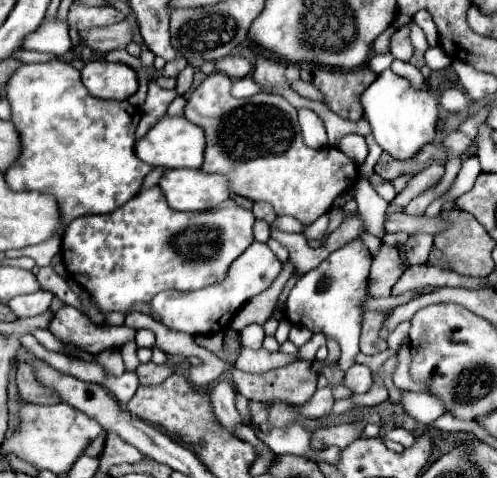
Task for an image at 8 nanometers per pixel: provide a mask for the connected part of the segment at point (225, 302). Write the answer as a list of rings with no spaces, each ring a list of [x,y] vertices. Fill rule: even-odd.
[[[252,242],[252,246],[248,246],[248,250],[240,258],[236,258],[236,262],[232,262],[224,282],[216,282],[216,286],[208,286],[194,292],[176,292],[176,290],[160,292],[156,298],[152,298],[150,306],[160,316],[160,322],[170,330],[186,332],[192,336],[214,334],[212,330],[226,328],[232,316],[250,298],[264,292],[276,280],[280,270],[282,270],[282,262],[274,256],[274,252],[262,242]]]

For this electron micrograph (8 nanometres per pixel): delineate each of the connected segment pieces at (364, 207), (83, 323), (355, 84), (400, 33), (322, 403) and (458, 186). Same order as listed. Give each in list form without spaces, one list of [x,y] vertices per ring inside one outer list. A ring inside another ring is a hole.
[[[360,177],[353,187],[354,198],[357,202],[357,211],[362,220],[362,234],[372,234],[382,238],[384,232],[384,215],[389,203],[382,199],[374,190],[368,179]]]
[[[62,306],[52,324],[50,324],[50,332],[70,344],[68,340],[76,340],[72,344],[76,344],[78,348],[86,350],[91,354],[98,354],[110,347],[122,347],[128,342],[134,340],[136,330],[128,328],[128,326],[108,326],[108,324],[94,324],[86,314],[82,314],[80,310],[72,308],[72,306]],[[56,332],[64,332],[64,334],[56,334]]]
[[[358,68],[350,72],[342,70],[316,70],[314,86],[328,96],[328,108],[338,116],[350,120],[350,116],[362,116],[362,106],[358,96],[374,82],[376,74],[368,68]]]
[[[404,26],[404,28],[396,30],[392,34],[392,38],[390,38],[390,54],[394,58],[398,58],[398,60],[408,62],[410,56],[412,56],[412,52],[414,52],[414,48],[412,48],[410,38],[408,38],[408,26]]]
[[[326,386],[322,390],[316,390],[312,400],[304,406],[298,406],[296,410],[300,410],[306,418],[322,418],[322,416],[328,416],[332,412],[332,404],[334,404],[332,386]]]
[[[476,156],[468,157],[464,160],[461,169],[454,180],[455,183],[444,197],[444,202],[457,199],[462,194],[468,192],[473,187],[475,180],[481,171],[480,163]]]

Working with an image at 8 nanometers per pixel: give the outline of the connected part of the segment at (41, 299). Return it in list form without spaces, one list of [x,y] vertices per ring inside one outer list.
[[[38,290],[38,292],[32,292],[32,294],[26,294],[26,296],[16,296],[8,302],[8,306],[12,308],[12,312],[18,316],[18,318],[26,318],[26,316],[38,316],[42,312],[46,312],[50,308],[50,302],[52,302],[54,294],[52,292],[44,292],[44,290]]]

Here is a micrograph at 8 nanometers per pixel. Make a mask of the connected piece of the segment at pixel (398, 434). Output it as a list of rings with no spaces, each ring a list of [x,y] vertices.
[[[394,428],[392,432],[386,434],[386,439],[402,444],[404,448],[410,448],[416,444],[416,438],[404,428]]]

